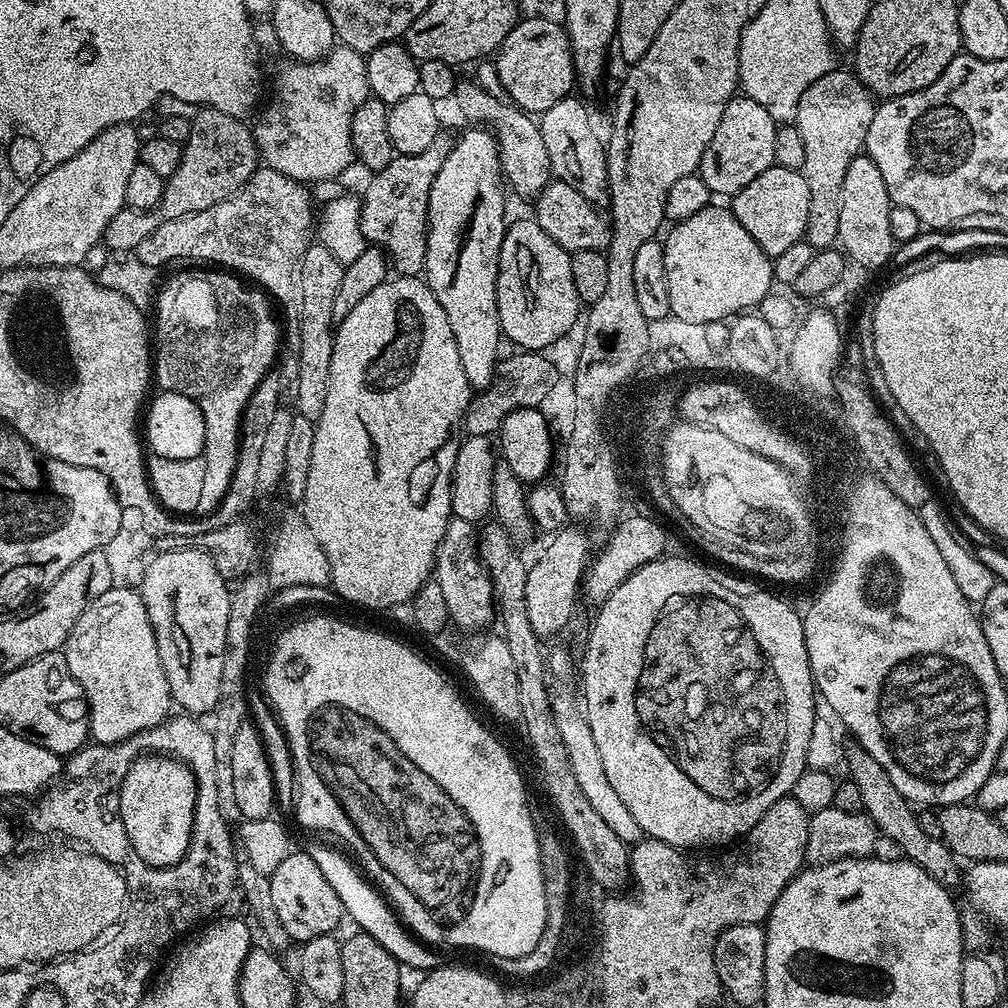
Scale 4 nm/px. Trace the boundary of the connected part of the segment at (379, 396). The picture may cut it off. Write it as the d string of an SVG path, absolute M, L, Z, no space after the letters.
M397 275L395 278L385 280L382 286L378 286L378 290L370 290L370 294L366 294L366 298L362 298L362 302L358 302L358 306L354 306L354 310L350 310L350 314L346 314L346 318L339 321L334 335L336 341L330 358L330 390L326 390L326 407L322 410L322 418L315 421L316 433L314 434L313 454L310 456L309 478L306 479L306 488L302 497L302 503L304 503L302 520L317 538L318 546L325 552L326 562L329 563L330 588L333 588L342 599L349 600L350 603L357 604L360 608L396 608L399 604L407 605L415 598L419 588L430 579L436 567L436 551L440 548L442 538L446 534L446 526L452 516L452 471L457 449L454 440L452 444L452 435L455 434L456 428L458 432L461 427L464 412L468 409L468 402L474 395L474 389L468 385L466 370L462 370L462 358L458 358L458 342L454 342L454 330L450 330L450 318L446 318L446 310L442 310L438 298L434 298L434 294L428 289L423 279Z

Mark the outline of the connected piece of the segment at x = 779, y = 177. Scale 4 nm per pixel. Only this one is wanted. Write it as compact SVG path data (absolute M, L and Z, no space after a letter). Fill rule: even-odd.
M773 166L762 170L750 186L731 197L733 214L746 226L746 232L769 258L784 253L794 242L804 239L806 218L810 214L810 186L806 186L803 171L795 172L789 168Z

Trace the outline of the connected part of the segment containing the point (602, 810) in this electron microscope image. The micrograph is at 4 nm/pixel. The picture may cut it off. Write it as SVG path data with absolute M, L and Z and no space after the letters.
M552 692L552 709L554 718L558 722L558 734L562 734L562 742L566 742L566 750L570 758L570 766L574 770L574 778L578 781L578 786L582 786L582 794L586 794L586 799L594 810L598 810L598 815L606 821L606 826L622 838L626 845L633 845L641 839L642 833L638 822L630 815L630 810L626 810L626 805L622 803L622 798L618 798L614 786L606 782L606 774L602 770L602 758L598 755L598 746L594 746L594 734L590 734L590 726L587 719L572 705L572 696L568 692Z

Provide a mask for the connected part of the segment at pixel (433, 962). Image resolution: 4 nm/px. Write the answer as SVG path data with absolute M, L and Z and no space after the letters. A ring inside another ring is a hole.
M314 844L308 850L318 868L330 883L334 892L338 894L342 902L345 915L356 924L359 931L367 933L376 942L381 943L397 961L408 969L422 970L429 972L441 967L442 960L434 953L431 947L424 945L416 939L409 929L400 920L399 915L393 910L387 899L365 878L365 875L355 866L355 863L343 851L326 844ZM344 854L344 855L343 855ZM365 880L365 881L364 881Z

